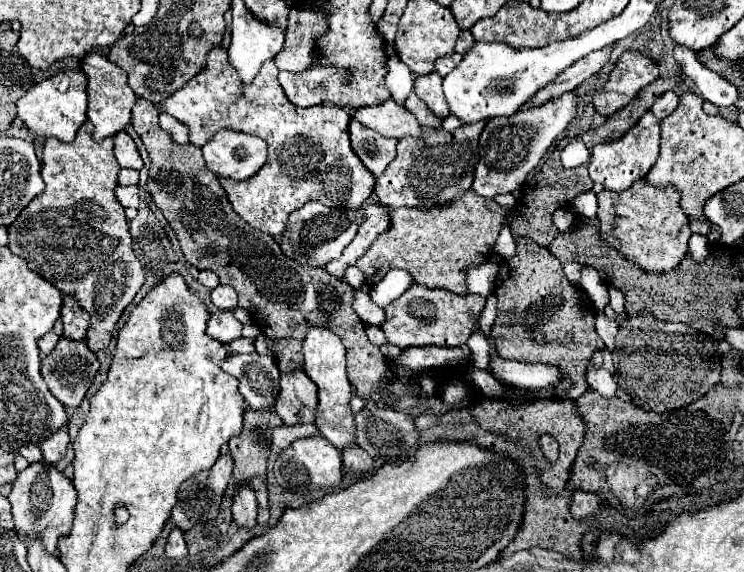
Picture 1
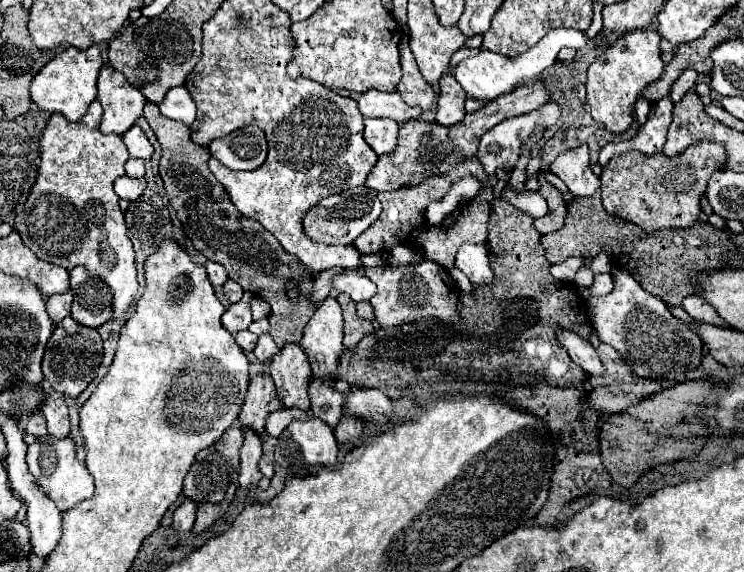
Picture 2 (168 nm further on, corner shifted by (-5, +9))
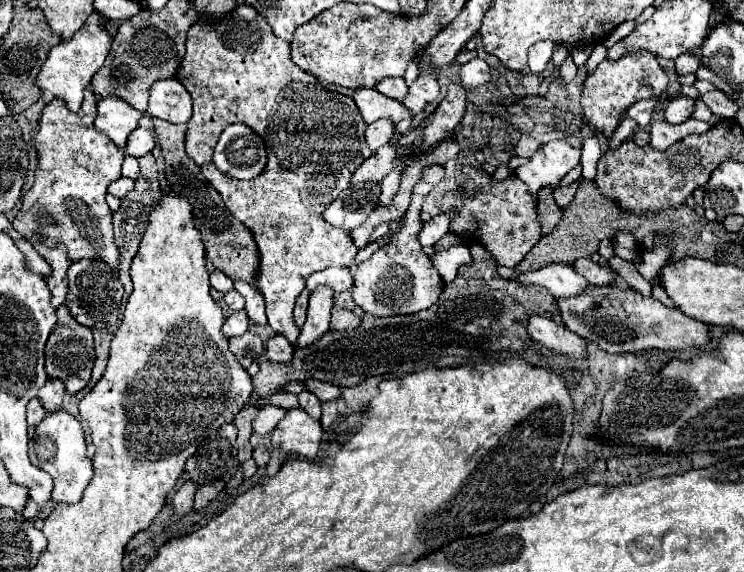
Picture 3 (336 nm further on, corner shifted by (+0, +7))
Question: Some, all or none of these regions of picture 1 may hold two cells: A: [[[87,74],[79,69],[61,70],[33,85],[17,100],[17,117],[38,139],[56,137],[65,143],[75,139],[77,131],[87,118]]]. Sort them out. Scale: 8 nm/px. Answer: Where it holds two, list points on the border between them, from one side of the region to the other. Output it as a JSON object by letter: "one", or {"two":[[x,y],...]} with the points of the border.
{"A":"one"}

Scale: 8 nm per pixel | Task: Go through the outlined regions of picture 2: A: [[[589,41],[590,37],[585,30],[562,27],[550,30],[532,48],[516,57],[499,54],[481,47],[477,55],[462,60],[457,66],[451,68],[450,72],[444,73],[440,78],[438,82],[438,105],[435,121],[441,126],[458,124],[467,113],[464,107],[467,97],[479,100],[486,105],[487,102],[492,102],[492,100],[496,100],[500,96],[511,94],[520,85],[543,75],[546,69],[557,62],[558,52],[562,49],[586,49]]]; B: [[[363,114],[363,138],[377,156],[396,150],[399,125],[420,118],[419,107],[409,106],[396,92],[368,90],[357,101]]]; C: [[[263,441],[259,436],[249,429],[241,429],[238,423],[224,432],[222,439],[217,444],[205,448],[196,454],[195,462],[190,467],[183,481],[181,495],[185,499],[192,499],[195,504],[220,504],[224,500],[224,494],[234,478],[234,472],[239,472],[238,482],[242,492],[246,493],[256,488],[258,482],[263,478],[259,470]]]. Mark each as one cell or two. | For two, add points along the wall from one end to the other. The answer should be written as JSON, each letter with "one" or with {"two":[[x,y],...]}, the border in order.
{"A":{"two":[[451,71],[458,84],[467,96]]},"B":{"two":[[363,117],[388,117],[393,119],[398,125]]},"C":{"two":[[243,429],[244,439],[239,450],[239,471]]}}

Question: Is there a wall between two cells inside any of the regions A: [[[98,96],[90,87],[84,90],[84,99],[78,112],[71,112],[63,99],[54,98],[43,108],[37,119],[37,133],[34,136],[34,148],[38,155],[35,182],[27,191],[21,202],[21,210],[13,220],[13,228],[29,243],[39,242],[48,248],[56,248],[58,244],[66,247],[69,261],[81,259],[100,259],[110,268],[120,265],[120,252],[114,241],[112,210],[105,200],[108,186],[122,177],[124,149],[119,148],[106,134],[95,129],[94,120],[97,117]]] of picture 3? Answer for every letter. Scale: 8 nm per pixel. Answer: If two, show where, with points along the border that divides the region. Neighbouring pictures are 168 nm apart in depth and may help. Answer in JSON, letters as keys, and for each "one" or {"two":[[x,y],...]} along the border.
{"A":"one"}

